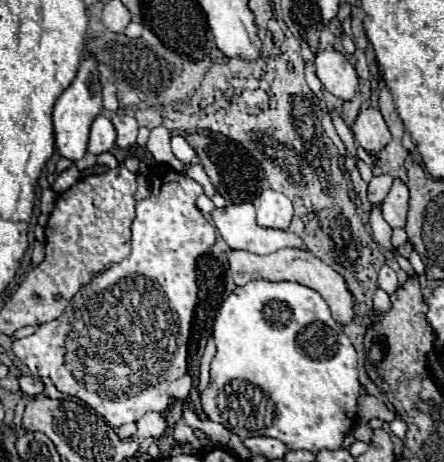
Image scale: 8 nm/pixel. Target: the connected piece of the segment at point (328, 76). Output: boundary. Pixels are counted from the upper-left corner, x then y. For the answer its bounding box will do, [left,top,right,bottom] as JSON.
[315,50,359,100]

